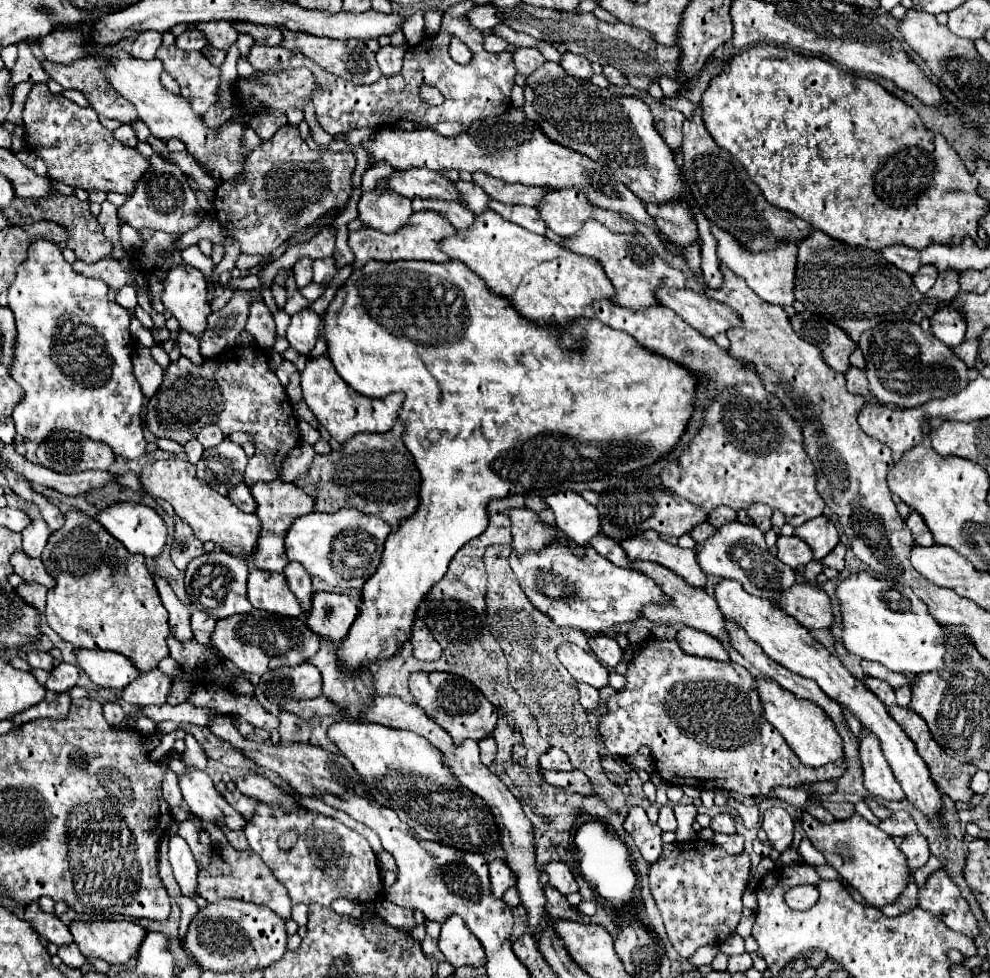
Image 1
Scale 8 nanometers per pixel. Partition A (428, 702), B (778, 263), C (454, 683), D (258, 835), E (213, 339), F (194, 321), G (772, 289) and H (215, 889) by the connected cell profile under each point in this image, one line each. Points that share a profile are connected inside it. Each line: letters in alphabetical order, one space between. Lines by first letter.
A C
B G
D
E
F
H

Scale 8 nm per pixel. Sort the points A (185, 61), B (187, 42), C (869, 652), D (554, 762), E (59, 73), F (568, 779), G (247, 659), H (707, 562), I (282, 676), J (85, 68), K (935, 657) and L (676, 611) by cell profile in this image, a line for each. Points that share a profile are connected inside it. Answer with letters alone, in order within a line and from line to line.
A
B
C K
D
E J
F
G
H
I
L

